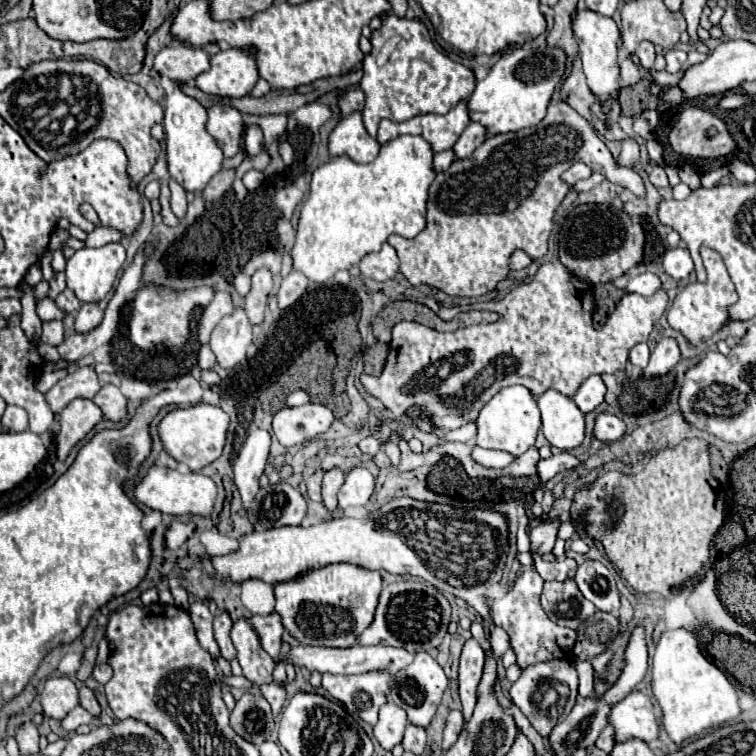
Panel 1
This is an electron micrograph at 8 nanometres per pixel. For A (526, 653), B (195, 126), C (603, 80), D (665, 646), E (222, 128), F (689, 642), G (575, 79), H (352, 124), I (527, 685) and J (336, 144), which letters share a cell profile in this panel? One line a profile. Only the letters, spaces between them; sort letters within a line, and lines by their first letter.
A
B
C
D F
E
G
H J
I

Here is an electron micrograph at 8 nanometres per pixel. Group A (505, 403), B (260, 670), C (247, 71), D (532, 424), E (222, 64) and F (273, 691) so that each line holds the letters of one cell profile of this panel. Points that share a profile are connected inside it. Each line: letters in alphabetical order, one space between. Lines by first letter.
A D
B
C E
F

